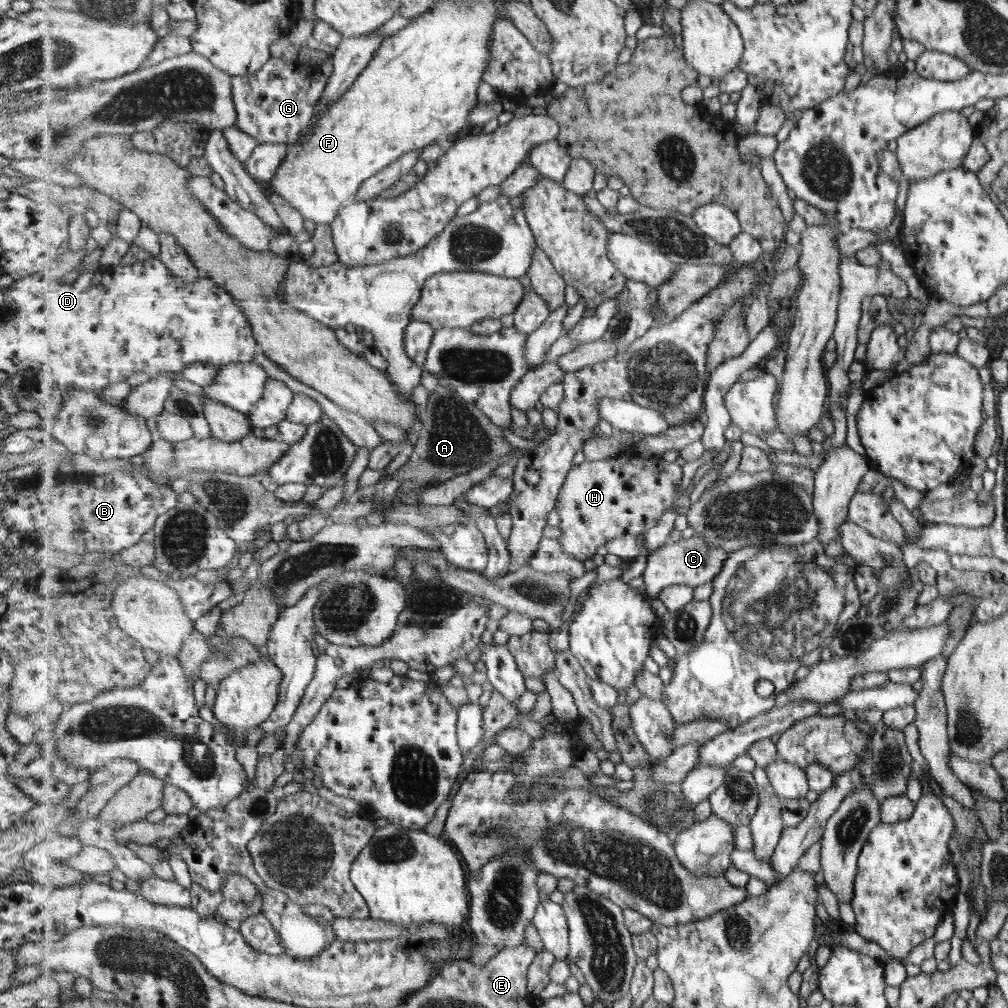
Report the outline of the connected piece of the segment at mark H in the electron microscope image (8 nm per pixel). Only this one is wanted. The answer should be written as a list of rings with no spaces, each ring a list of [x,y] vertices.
[[[619,454],[605,460],[584,460],[581,464],[575,465],[562,486],[556,506],[562,532],[558,540],[563,544],[563,552],[567,552],[567,555],[573,556],[576,560],[585,562],[592,559],[597,554],[597,550],[605,546],[609,540],[627,534],[641,538],[647,530],[655,528],[661,516],[671,508],[675,508],[679,515],[686,515],[692,507],[691,496],[687,494],[687,489],[677,491],[681,480],[683,480],[683,468],[679,464],[668,463],[657,457],[646,459],[639,455]]]

